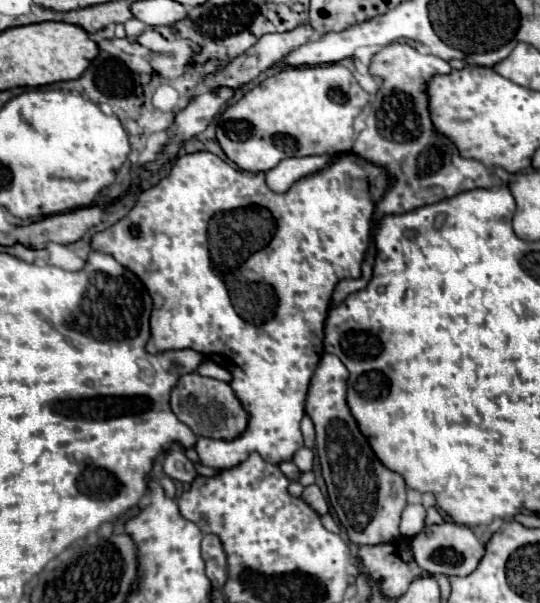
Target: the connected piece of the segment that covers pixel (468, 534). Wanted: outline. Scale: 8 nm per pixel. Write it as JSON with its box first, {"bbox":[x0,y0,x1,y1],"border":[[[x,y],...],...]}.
{"bbox":[412,523,484,575],"border":[[[442,523],[424,527],[416,537],[412,537],[412,551],[416,555],[416,563],[432,575],[470,575],[484,557],[484,543],[466,525]]]}

